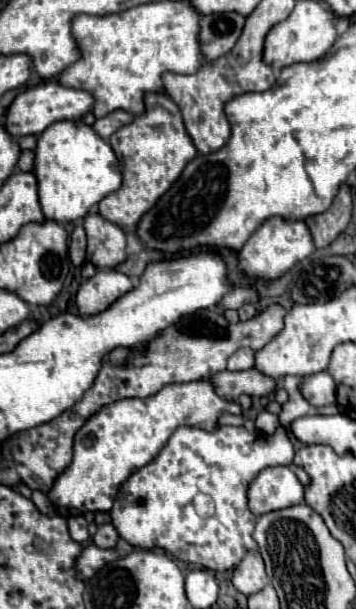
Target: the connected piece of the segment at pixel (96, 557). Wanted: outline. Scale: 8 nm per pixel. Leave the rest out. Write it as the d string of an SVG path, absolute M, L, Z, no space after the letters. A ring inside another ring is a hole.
M88 545L84 547L82 555L76 561L76 571L86 581L88 577L94 577L96 569L102 569L108 561L114 561L114 559L118 559L116 549L100 549L96 545Z

